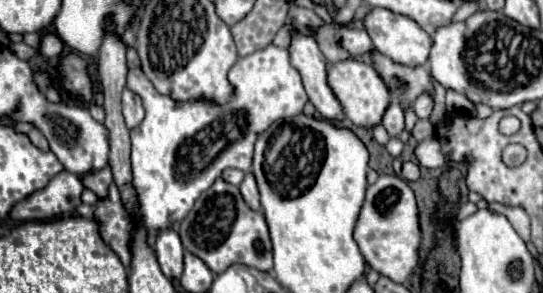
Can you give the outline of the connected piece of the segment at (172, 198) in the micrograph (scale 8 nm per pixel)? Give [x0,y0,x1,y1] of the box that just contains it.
[92,45,308,267]

